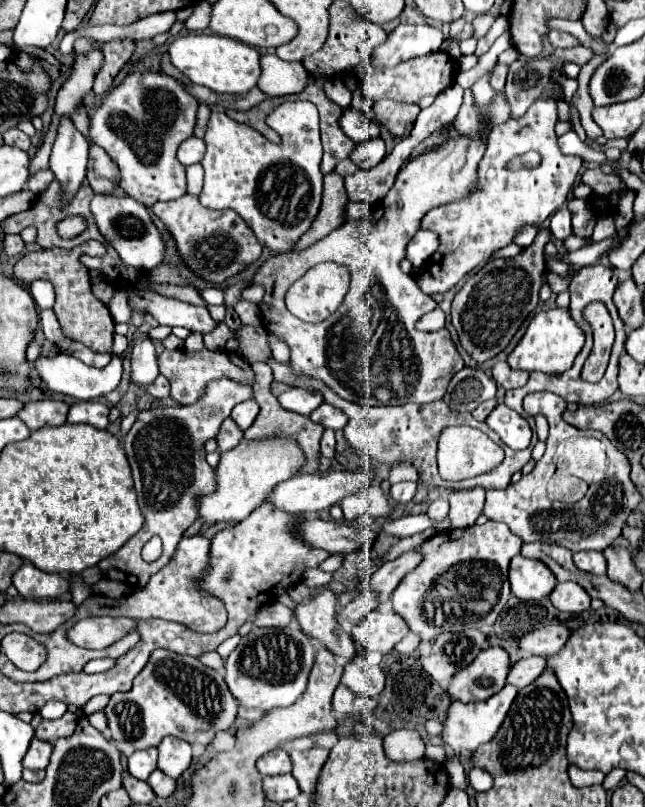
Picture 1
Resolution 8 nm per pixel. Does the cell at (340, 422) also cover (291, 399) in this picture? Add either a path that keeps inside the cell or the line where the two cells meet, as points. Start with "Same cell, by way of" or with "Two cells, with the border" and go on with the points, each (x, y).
Two cells, with the border (310, 415), (325, 401)

